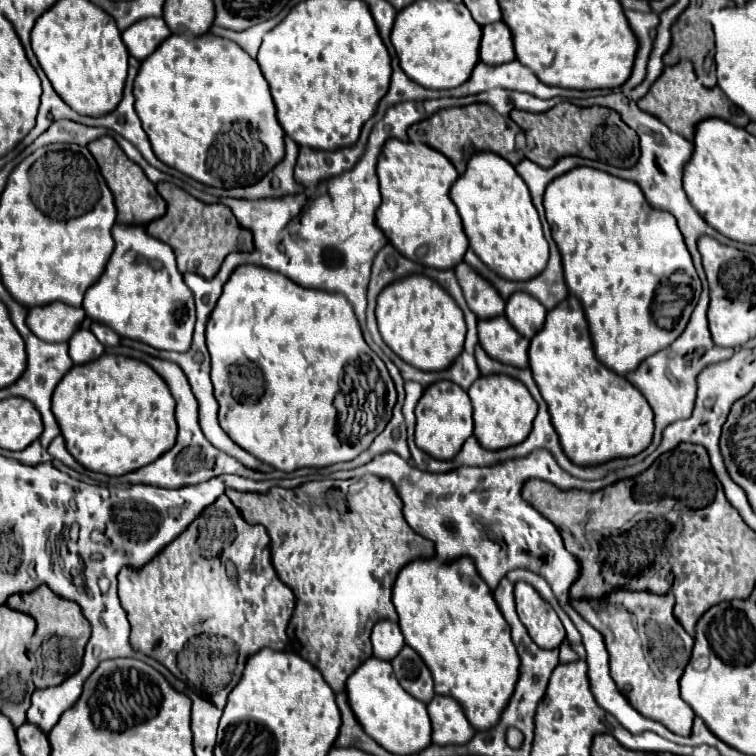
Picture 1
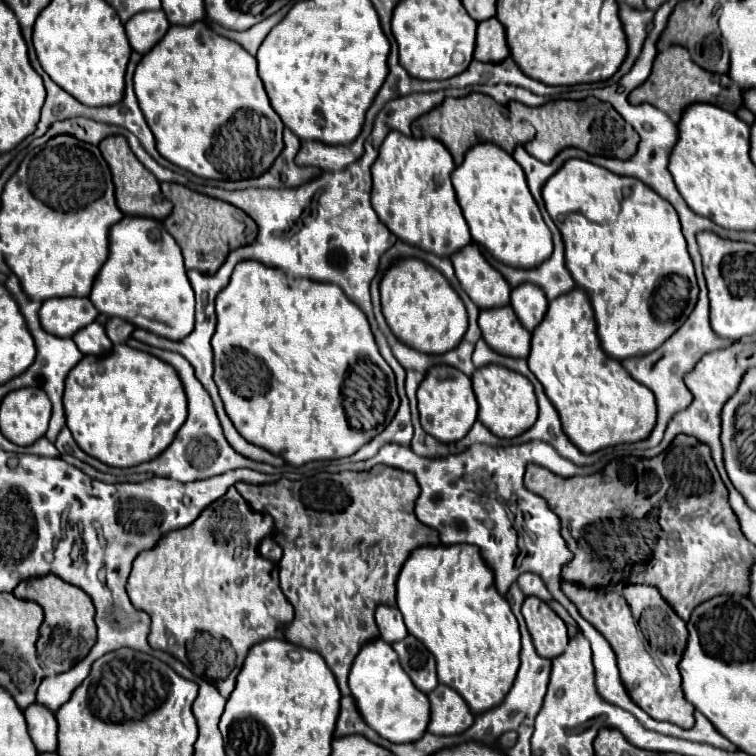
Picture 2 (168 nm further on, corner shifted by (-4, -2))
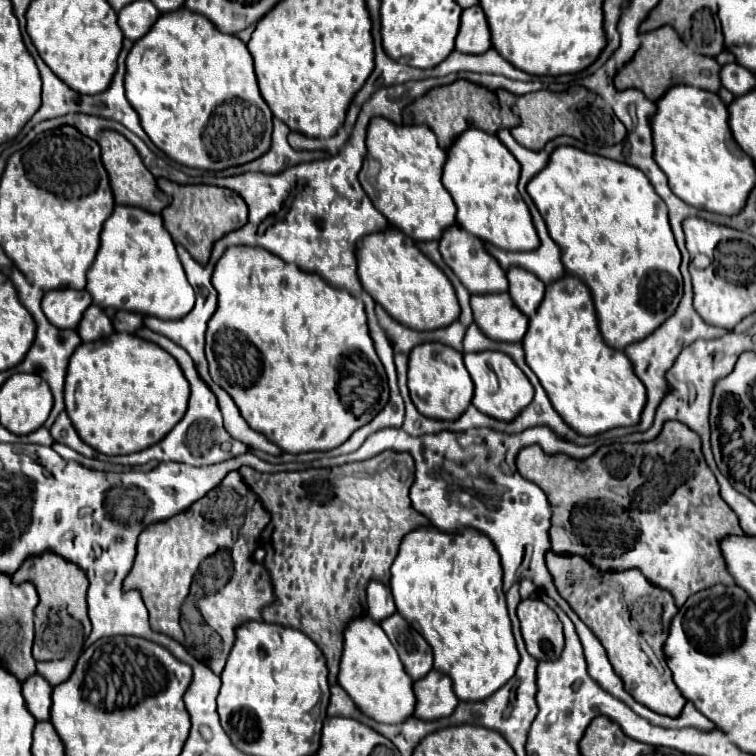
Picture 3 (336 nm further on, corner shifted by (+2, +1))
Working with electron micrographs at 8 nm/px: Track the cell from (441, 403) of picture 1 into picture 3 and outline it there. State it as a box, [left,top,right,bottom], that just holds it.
[408,342,472,420]

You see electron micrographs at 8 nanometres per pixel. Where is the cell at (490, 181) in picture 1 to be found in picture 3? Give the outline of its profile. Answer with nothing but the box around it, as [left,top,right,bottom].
[442,128,540,252]

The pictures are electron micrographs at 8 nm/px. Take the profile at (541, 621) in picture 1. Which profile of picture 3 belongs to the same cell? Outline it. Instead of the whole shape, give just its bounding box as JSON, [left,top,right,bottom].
[518,598,564,660]

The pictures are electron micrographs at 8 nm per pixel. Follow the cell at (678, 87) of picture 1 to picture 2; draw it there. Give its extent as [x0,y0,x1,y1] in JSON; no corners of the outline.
[630,47,742,123]

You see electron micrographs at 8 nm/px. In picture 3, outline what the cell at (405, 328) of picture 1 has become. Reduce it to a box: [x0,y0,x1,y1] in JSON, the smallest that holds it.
[358,226,460,330]

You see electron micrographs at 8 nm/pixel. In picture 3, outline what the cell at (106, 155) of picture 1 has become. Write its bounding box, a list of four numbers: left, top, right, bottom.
[98,130,168,214]

